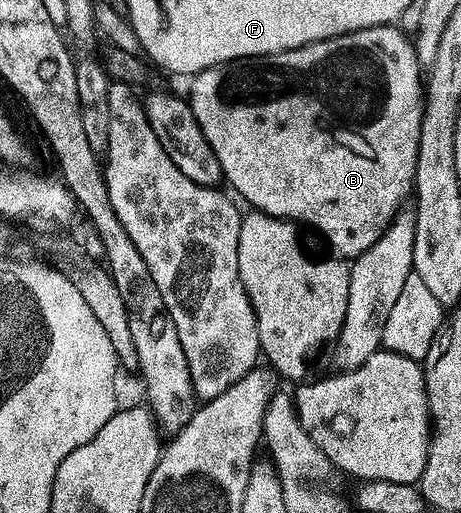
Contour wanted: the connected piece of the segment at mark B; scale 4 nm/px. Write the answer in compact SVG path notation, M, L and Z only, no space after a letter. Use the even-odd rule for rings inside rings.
M377 24L371 28L345 32L327 40L317 40L292 50L274 52L270 56L251 56L248 60L232 60L228 64L217 64L214 68L198 72L189 84L190 109L192 114L196 114L196 122L200 122L200 130L204 130L204 138L208 138L212 151L220 162L225 183L227 185L230 183L250 203L251 209L315 228L338 251L335 253L339 257L356 258L364 254L364 250L368 250L368 246L375 244L395 216L403 211L405 204L402 203L406 199L408 201L411 199L422 126L424 65L418 61L411 37L405 36L398 26Z

